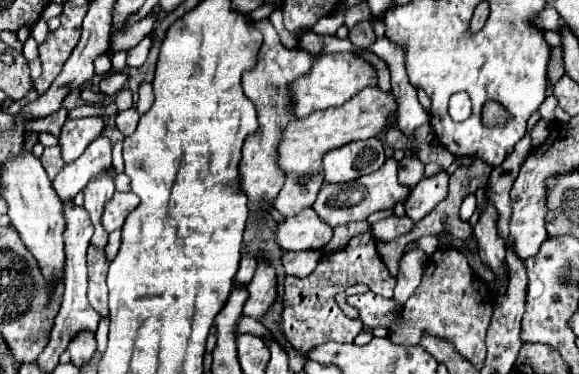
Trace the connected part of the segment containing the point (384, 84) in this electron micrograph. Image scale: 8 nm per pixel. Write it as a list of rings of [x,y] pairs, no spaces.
[[[362,50],[362,52],[356,52],[354,56],[368,60],[368,62],[376,68],[376,72],[378,72],[378,87],[385,92],[391,91],[390,72],[388,72],[388,66],[386,66],[386,64],[384,64],[376,54],[374,54],[374,52],[370,52],[370,50]]]

